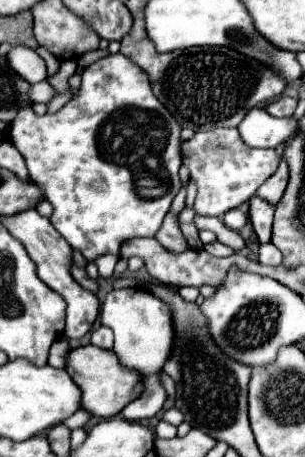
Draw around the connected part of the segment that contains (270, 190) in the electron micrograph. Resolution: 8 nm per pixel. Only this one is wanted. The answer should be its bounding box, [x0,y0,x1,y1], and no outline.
[257,161,287,205]

